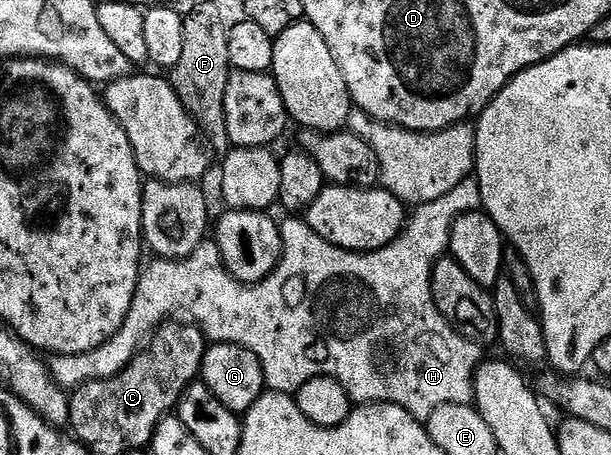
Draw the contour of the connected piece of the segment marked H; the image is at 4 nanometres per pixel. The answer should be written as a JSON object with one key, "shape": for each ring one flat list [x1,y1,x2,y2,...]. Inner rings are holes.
{"shape":[[357,110,351,111,348,128,349,131,355,132,372,146,372,150,378,159,381,187,385,188,387,192,390,192,396,198,400,198,402,203,407,206,422,204,415,211,414,209,411,211,411,214,407,217,405,227,402,228,402,231,399,232,391,243,372,252,347,252,346,249,337,248,335,244,330,244,324,238,320,238,320,234,313,232,305,219,298,218,298,220,286,221,283,219,280,224,282,230,282,260,279,262,278,267,275,268,274,273,261,280,258,284,241,284,235,276,231,276,230,271,224,266,218,245,213,242,204,242,194,253,190,256,184,256,180,260,151,259,151,264,149,261,139,275,136,294,132,298,132,306,128,306,128,318,124,318,120,330,116,330,116,334,112,334,112,338,108,338,108,342,104,342,96,350,88,350,84,354,55,355,48,364,50,372,54,375,54,381,64,389,73,390,93,380,103,380,104,378,120,374,128,366,128,362,132,362,134,355,143,347,147,337,157,332,164,322,169,321,173,317,170,316,173,312,190,312,189,319,201,328,207,341,220,344,239,344,240,347,248,349,252,354,256,354,256,358,264,370,267,389,271,392,294,394,297,393,300,386,304,386,304,382,308,382,314,376,332,376,344,385,351,401,361,402,362,404,399,404,401,408,408,410,417,420,423,422,430,419,432,410,436,410,445,404,470,404,474,398,474,374,477,372,479,363,483,359,483,349,475,341,468,340,462,333,457,332,453,324,448,323,440,314,438,304,434,298,433,273,435,265,447,253,450,247,453,222,464,213,475,212,481,209,482,195,480,194,477,177,470,176,470,178,464,179,466,175,471,175,474,172,475,129,469,123,463,122,461,124,454,124,452,127,445,128,439,132,409,132,407,128,395,128,392,124,383,124,381,120,373,120,368,113],[354,356,390,357,382,364,382,376,378,376,374,380,374,376,370,372,364,373,363,376,358,373,358,364,354,361]]}

